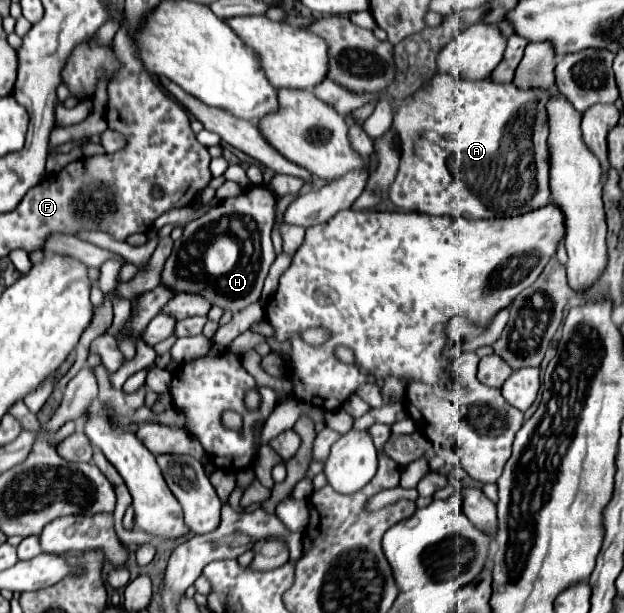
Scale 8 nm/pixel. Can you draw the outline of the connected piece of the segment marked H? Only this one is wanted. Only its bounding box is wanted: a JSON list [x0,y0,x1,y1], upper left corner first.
[160,186,276,314]

